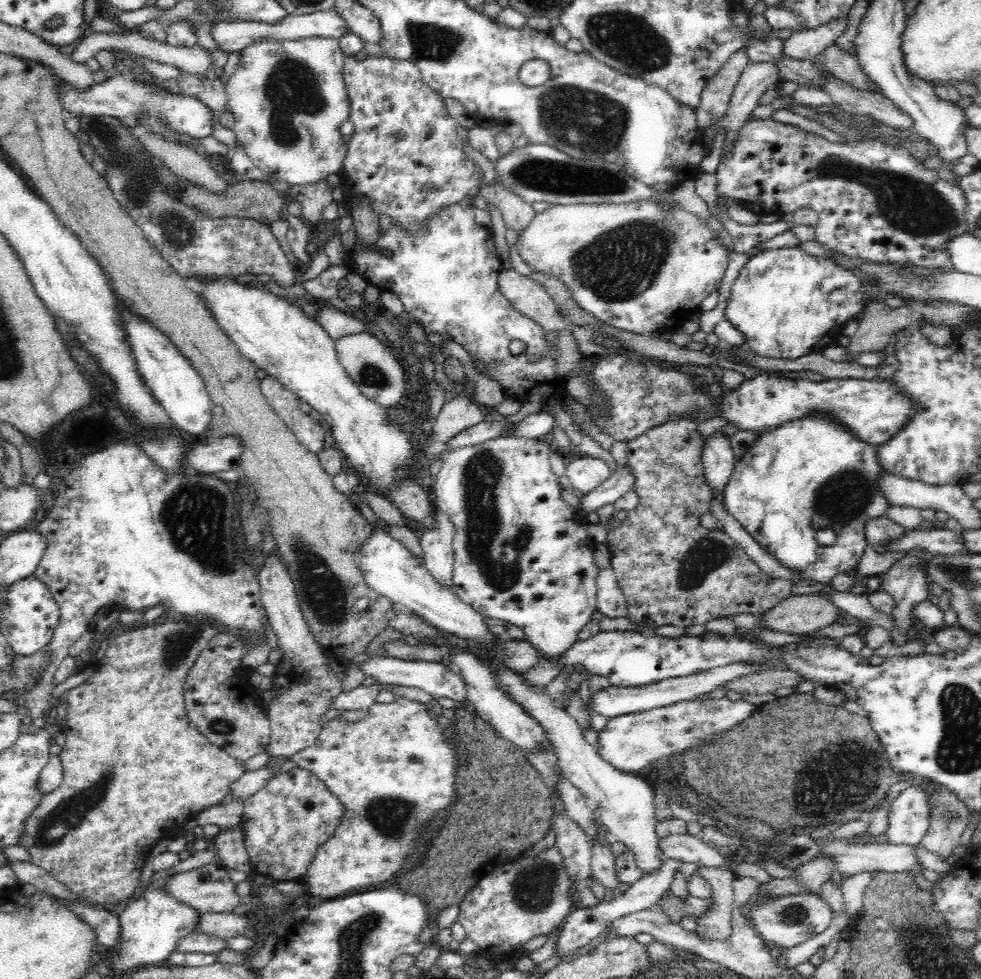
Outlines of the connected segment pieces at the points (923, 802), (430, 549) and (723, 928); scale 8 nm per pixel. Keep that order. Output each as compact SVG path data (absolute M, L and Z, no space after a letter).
M914 784L888 805L888 828L883 834L895 845L916 846L928 830L928 792Z
M435 510L435 523L432 530L422 530L418 534L423 550L423 562L427 571L442 587L453 588L453 525L442 511Z
M702 868L698 871L700 877L704 878L711 885L713 892L710 899L710 907L706 910L703 916L698 917L697 927L694 934L699 937L701 942L726 942L732 934L732 908L734 908L734 888L733 881L736 879L734 872L724 870L709 870Z

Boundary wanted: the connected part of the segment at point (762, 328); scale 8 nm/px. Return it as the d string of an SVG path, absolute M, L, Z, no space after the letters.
M796 246L772 249L739 260L733 266L728 288L730 296L724 306L724 318L742 332L744 346L758 356L784 360L821 353L835 344L844 324L863 310L867 293L863 280L850 268L832 259L810 256Z

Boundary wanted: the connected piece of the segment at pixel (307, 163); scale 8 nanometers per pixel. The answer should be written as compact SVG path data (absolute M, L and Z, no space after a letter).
M306 36L306 38L298 38L299 40L282 40L270 41L267 38L258 38L254 42L250 42L242 51L237 54L238 62L236 68L225 84L225 91L228 97L228 111L233 113L235 117L235 125L233 132L244 145L244 150L248 153L250 160L266 175L286 182L290 185L307 185L322 179L330 174L338 173L342 160L346 156L346 142L340 136L339 127L348 120L348 110L350 110L350 99L346 96L344 82L344 60L345 56L340 51L339 42L336 38L326 38L325 36Z

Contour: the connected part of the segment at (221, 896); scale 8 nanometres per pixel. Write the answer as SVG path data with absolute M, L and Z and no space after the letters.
M212 860L202 868L194 868L190 872L176 873L160 890L166 891L173 900L192 908L199 915L231 913L234 908L240 905L239 900L241 899L236 895L235 885L217 860Z

